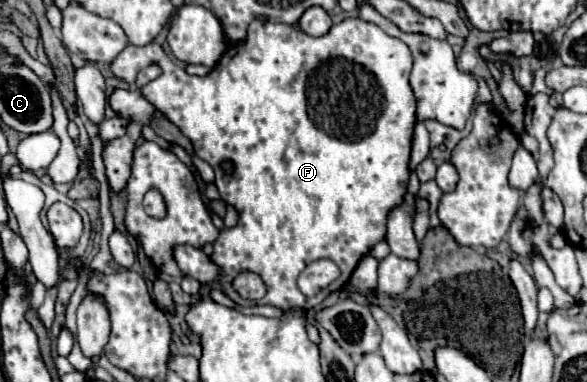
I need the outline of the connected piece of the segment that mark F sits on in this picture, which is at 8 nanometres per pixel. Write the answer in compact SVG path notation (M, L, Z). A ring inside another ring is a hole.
M256 18L250 28L248 28L248 38L244 44L238 44L236 46L236 56L232 58L232 62L218 62L212 72L208 76L188 76L184 72L184 68L176 66L168 56L166 52L162 50L160 44L156 42L150 42L146 46L132 46L128 44L124 48L124 52L120 52L120 56L110 64L110 70L114 72L116 78L132 84L136 80L136 74L150 66L150 64L160 64L162 68L162 74L152 80L150 84L142 86L142 96L156 108L160 110L194 146L194 154L202 160L206 160L214 172L216 172L216 186L220 190L220 198L228 204L232 204L236 210L238 210L238 224L236 228L230 228L230 230L222 230L220 236L214 240L214 252L210 256L210 260L218 266L220 274L216 278L216 282L222 286L224 294L238 306L252 306L252 304L270 304L270 306L276 306L280 310L286 310L286 308L294 308L294 306L300 306L300 308L314 308L316 304L320 304L330 292L334 290L340 290L348 278L352 276L356 264L360 262L362 256L366 256L374 244L382 242L386 238L386 220L388 220L388 214L400 206L404 202L404 196L406 196L406 190L408 190L408 174L410 174L410 168L408 168L408 162L410 162L410 146L412 146L412 134L414 134L414 124L416 124L416 98L414 98L414 92L408 84L408 74L410 74L410 68L412 68L412 52L410 48L394 38L394 36L388 36L382 28L378 28L376 24L370 24L370 22L364 22L360 18L346 18L342 20L340 24L334 24L330 28L328 34L320 36L320 38L312 38L312 36L306 36L302 34L300 30L296 30L294 26L286 26L286 24L274 24L274 22L268 22L268 20L262 20L262 18ZM222 160L232 160L234 162L234 172L228 176L220 170L220 162ZM320 258L328 258L328 260L334 260L342 274L340 278L336 278L326 290L318 292L314 298L308 298L304 296L302 292L298 292L298 286L296 286L296 280L300 276L300 272L314 260L320 260ZM240 272L254 272L258 274L264 284L266 284L266 296L262 300L242 300L234 288L232 288L232 280L240 274Z

